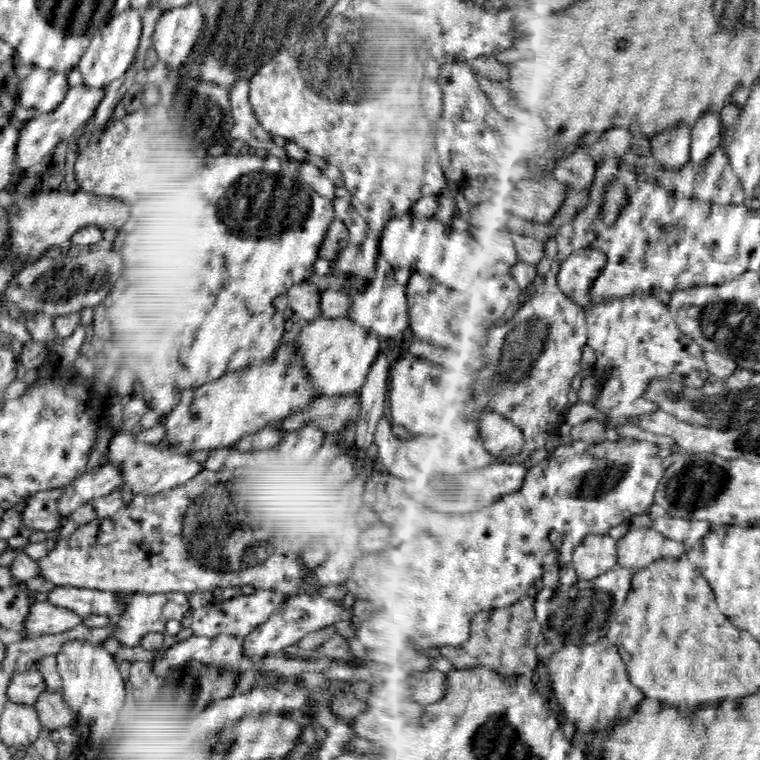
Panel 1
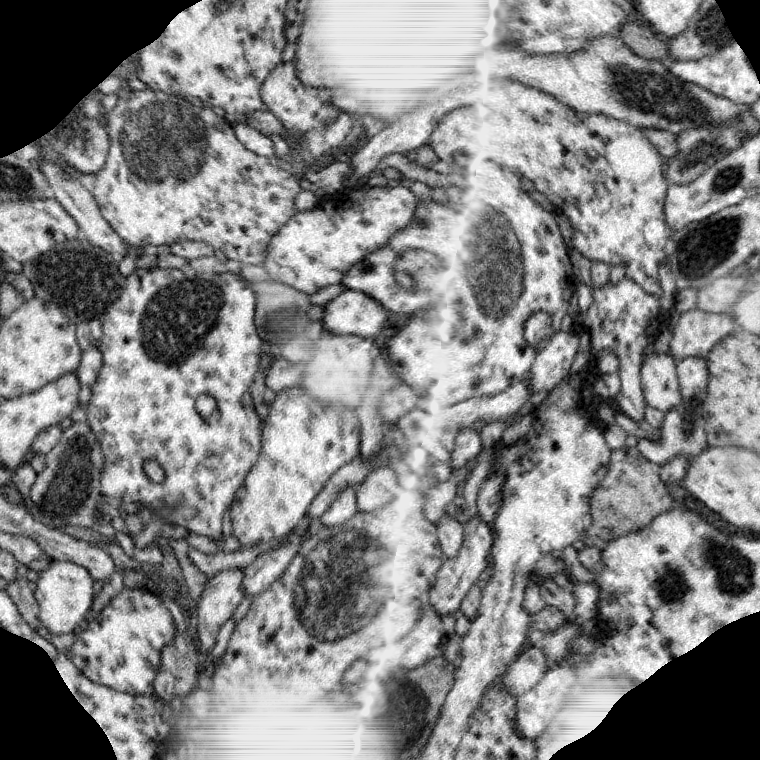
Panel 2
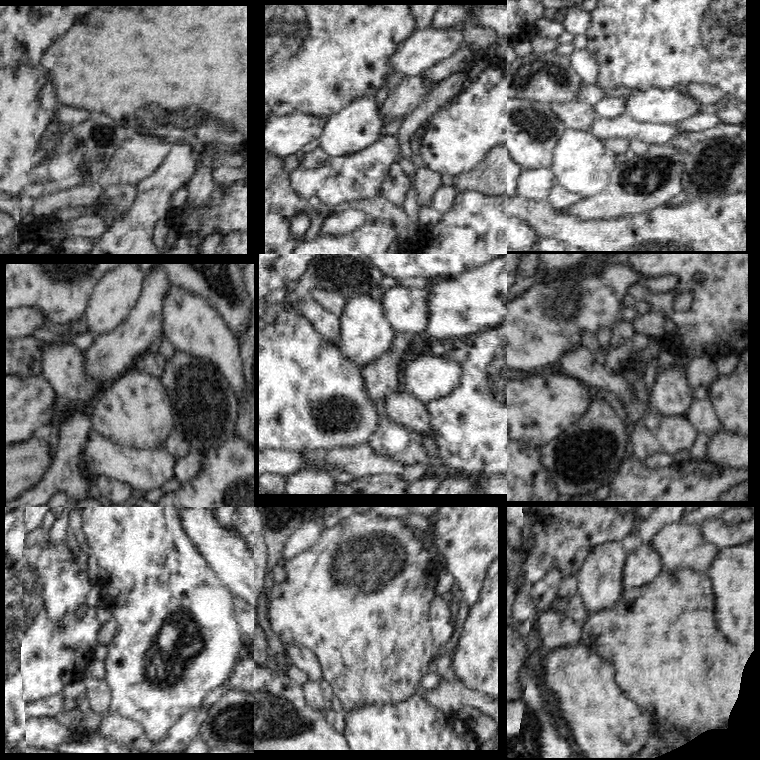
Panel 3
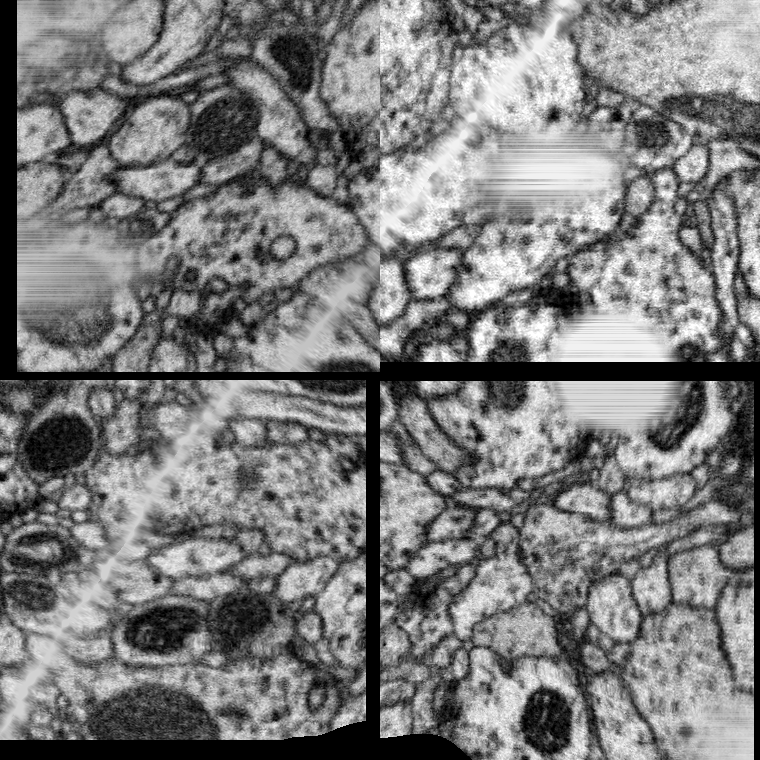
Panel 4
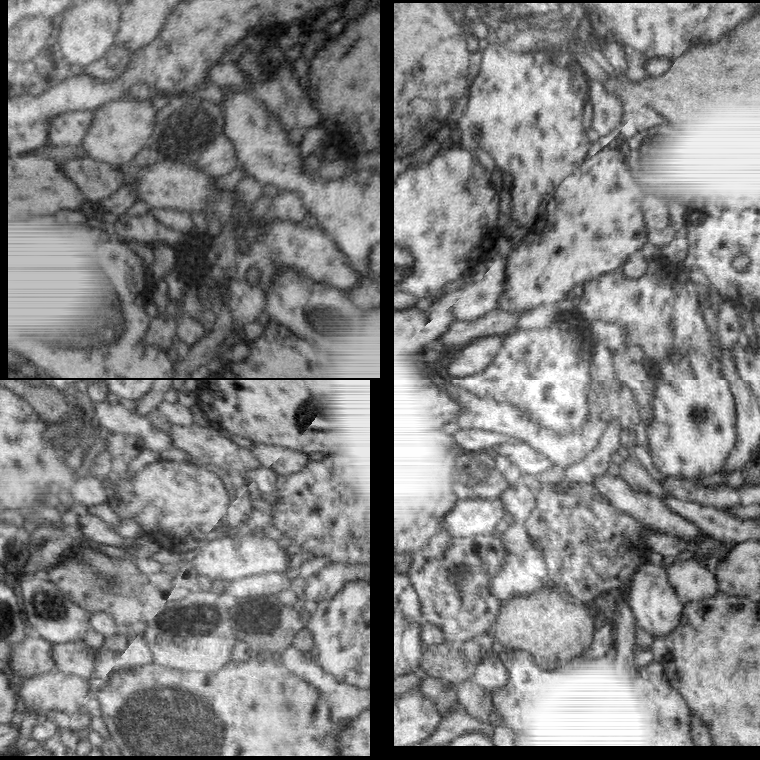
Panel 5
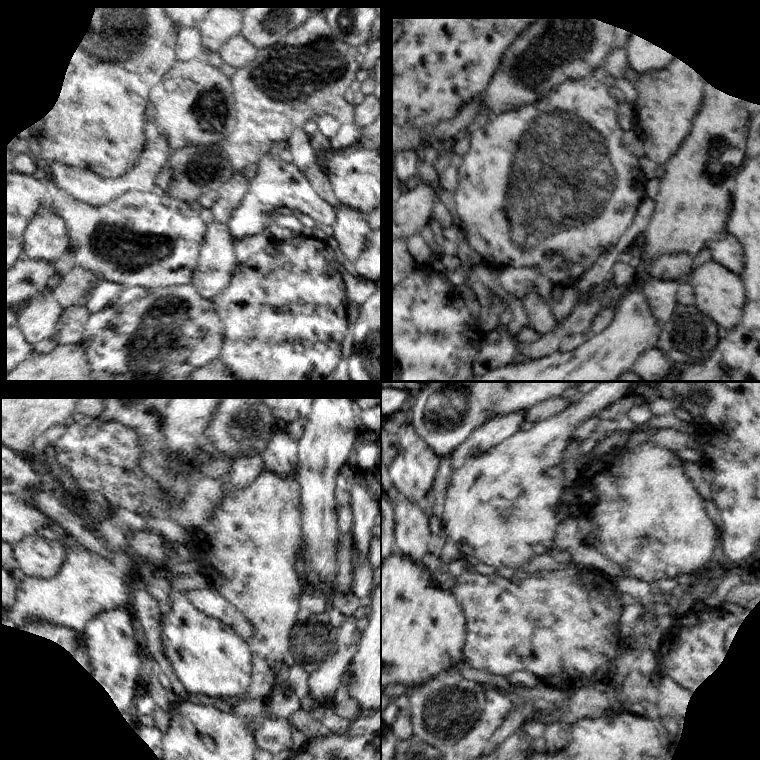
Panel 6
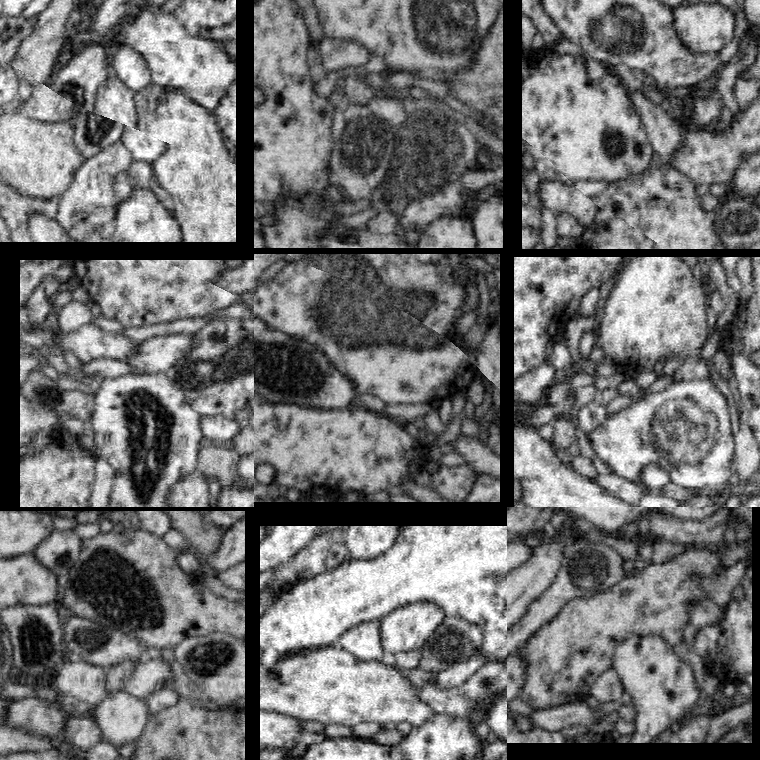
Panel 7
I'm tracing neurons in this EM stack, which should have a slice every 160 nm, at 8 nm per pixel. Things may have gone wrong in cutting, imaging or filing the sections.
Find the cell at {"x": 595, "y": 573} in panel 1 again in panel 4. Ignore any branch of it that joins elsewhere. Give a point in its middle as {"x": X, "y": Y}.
{"x": 611, "y": 609}

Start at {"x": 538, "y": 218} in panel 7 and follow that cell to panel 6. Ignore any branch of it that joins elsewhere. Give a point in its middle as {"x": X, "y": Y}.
{"x": 413, "y": 209}

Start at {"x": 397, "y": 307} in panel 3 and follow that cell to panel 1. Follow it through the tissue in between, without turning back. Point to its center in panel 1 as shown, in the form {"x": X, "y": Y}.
{"x": 386, "y": 306}

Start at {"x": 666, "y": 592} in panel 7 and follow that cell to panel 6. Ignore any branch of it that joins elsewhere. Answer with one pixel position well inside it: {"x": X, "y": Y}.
{"x": 250, "y": 556}

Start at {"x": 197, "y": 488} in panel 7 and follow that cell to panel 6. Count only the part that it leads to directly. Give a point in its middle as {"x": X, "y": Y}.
{"x": 46, "y": 237}

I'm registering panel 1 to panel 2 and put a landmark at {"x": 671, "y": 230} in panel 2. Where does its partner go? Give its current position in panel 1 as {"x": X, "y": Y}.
{"x": 689, "y": 452}

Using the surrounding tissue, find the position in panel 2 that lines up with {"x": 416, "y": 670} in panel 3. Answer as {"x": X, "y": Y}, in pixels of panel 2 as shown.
{"x": 274, "y": 181}

